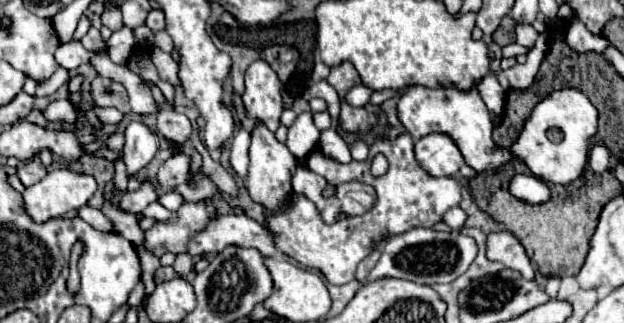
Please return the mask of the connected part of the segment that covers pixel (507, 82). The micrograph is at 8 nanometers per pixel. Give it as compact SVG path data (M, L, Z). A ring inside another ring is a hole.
M547 33L539 35L535 47L529 51L527 61L525 61L523 65L517 63L517 65L513 65L513 67L507 69L507 71L497 73L497 79L499 79L501 87L503 87L505 91L531 87L533 77L535 77L535 73L537 73L537 69L539 69L539 65L541 65L541 61L543 61L543 57L545 57L545 51L547 51Z

